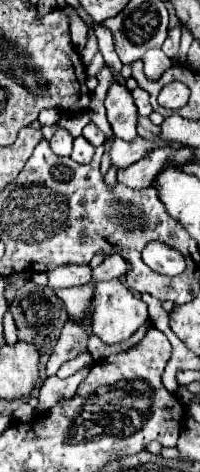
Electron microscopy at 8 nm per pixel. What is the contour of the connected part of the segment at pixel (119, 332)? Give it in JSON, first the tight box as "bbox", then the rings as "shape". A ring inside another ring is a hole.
{"bbox":[91,279,147,345],"shape":[[[119,279],[99,281],[95,283],[93,289],[91,319],[93,319],[93,333],[105,345],[123,343],[147,321],[147,305],[139,297],[135,297]]]}

